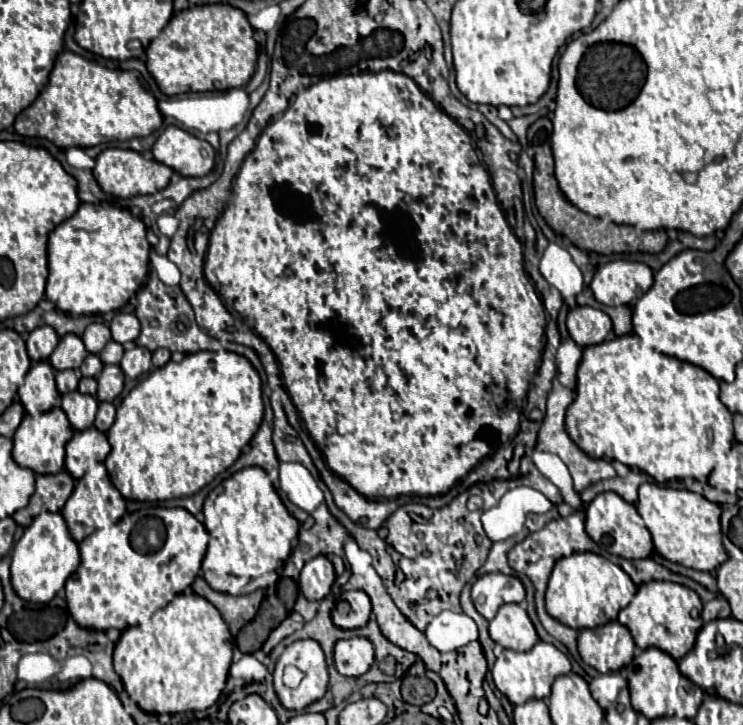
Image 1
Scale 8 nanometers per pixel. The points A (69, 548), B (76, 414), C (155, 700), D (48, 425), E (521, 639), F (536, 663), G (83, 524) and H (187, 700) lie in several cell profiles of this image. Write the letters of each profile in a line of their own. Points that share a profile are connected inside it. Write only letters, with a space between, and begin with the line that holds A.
A
B
C H
D
E
F
G

